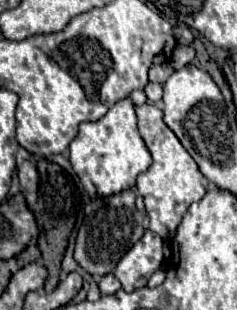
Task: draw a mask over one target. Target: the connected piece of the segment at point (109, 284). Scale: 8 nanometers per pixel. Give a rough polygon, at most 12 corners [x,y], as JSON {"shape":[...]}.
{"shape":[[113,274],[99,280],[101,294],[115,294],[121,288]]}

